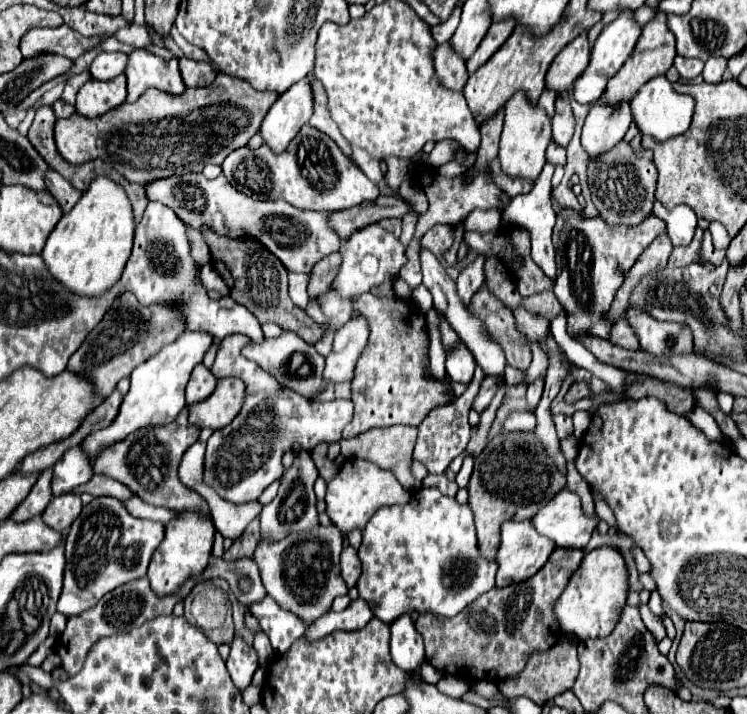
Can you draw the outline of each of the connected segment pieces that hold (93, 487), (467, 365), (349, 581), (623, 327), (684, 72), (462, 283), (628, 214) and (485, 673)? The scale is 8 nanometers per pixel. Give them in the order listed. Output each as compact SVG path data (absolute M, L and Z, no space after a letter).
M94 476L90 482L78 486L72 490L74 494L92 494L92 496L112 496L112 498L118 498L118 500L128 500L132 494L130 490L126 490L126 486L122 486L120 482L114 482L106 476Z
M462 342L446 350L446 374L450 380L469 384L474 376L475 366L472 352Z
M352 546L342 550L342 578L346 582L348 588L356 586L358 578L360 578L360 558L356 554L356 550Z
M620 316L620 320L614 324L614 332L612 332L612 342L616 346L622 346L626 350L640 350L638 346L638 336L632 332L628 320L624 316Z
M676 56L674 66L676 66L676 70L680 72L680 76L682 76L682 78L692 80L692 78L696 78L698 74L702 74L704 62L702 62L702 60L698 60L698 58L682 58L682 56Z
M478 256L472 264L468 264L458 274L458 296L466 302L466 306L470 304L470 298L484 284L484 262L486 262L486 258L484 256Z
M628 142L616 144L612 150L592 158L588 162L588 186L592 192L592 202L598 210L598 216L606 226L638 226L644 216L652 214L654 192L656 192L658 172L652 160L636 154Z
M558 548L554 550L554 558L546 562L538 574L532 578L494 588L482 598L472 602L472 620L470 608L462 610L454 618L434 618L432 614L422 614L416 620L416 630L424 638L426 660L444 674L462 674L464 670L474 672L476 680L502 682L502 678L512 678L522 670L530 652L548 650L560 638L560 624L554 614L554 604L566 588L572 574L580 568L584 558L584 550L578 548Z

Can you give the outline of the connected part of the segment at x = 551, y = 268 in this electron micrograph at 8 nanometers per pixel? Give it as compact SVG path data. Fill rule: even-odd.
M546 164L542 174L536 180L532 192L512 198L510 206L502 212L502 222L504 224L518 224L518 226L526 228L532 234L532 258L534 258L534 262L544 270L544 274L550 280L556 280L556 274L558 274L558 270L556 270L556 250L552 246L552 228L556 224L556 216L554 216L554 210L552 210L552 204L550 204L552 174L554 174L554 166Z

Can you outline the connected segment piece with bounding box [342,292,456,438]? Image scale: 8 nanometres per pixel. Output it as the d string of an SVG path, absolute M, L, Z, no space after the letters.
M368 292L354 298L352 318L358 314L366 318L370 336L364 352L356 362L352 378L354 418L342 430L342 438L354 438L372 428L386 428L396 424L420 426L430 410L454 402L456 396L446 392L442 380L436 380L430 372L430 338L426 316L412 298L372 296Z

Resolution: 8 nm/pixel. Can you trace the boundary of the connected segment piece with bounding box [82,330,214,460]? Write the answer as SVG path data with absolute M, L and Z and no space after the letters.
M184 330L172 344L166 344L156 356L146 360L142 366L138 366L130 376L130 382L132 382L130 392L124 396L116 422L112 422L112 426L108 426L104 430L94 432L92 436L88 436L82 442L84 450L90 454L90 458L94 460L98 456L98 450L102 450L102 446L108 446L110 442L118 442L138 428L164 426L166 422L172 422L180 414L180 410L186 406L184 388L190 380L194 366L202 364L204 354L212 346L212 340L214 340L212 334L208 334L204 330L196 330L196 332Z

